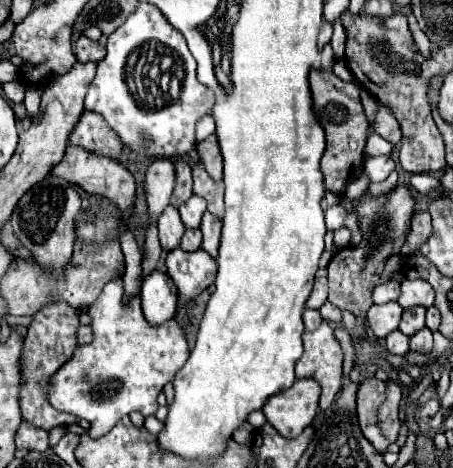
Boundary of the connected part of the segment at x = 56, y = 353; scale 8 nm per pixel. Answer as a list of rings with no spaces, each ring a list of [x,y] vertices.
[[[49,303],[43,307],[29,327],[29,333],[25,337],[23,347],[23,377],[25,383],[21,385],[21,415],[25,421],[49,431],[57,425],[71,425],[79,423],[79,417],[61,413],[49,405],[45,399],[47,379],[73,355],[73,349],[77,347],[77,327],[79,327],[79,313],[69,307],[67,303]]]

